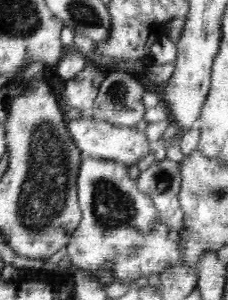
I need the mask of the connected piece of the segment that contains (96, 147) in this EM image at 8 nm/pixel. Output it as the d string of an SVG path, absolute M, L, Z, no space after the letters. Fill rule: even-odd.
M84 115L79 119L66 118L66 128L80 149L81 157L95 157L121 162L126 167L136 165L140 159L150 153L150 141L146 138L144 131L136 128L117 126L104 120L94 119Z

